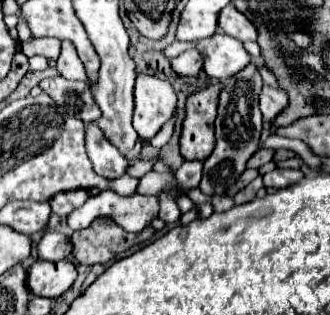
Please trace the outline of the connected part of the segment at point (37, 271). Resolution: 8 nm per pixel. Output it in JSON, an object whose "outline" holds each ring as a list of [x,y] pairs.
{"outline":[[[70,258],[58,262],[36,260],[28,270],[28,288],[34,296],[58,298],[76,280],[76,268]]]}

